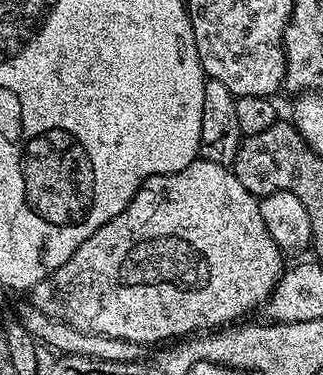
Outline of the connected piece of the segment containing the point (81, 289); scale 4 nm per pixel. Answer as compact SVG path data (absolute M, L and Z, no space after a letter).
M196 159L176 173L158 173L155 177L148 177L143 182L142 189L127 204L127 209L121 211L121 215L109 219L109 223L93 231L93 235L89 235L89 239L85 239L85 243L81 243L81 247L73 251L68 261L61 263L61 267L54 269L49 276L41 279L41 283L37 283L30 289L29 301L38 311L44 312L53 320L71 325L83 333L111 336L113 339L127 340L133 344L148 347L154 341L167 341L170 337L183 339L200 331L215 331L246 318L243 316L253 312L258 305L260 308L274 291L275 285L285 272L283 260L285 260L283 250L277 247L277 243L273 243L273 235L269 235L269 227L265 227L265 219L261 219L259 198L254 197L247 190L245 183L241 183L241 179L237 179L234 168L219 165L215 161Z

